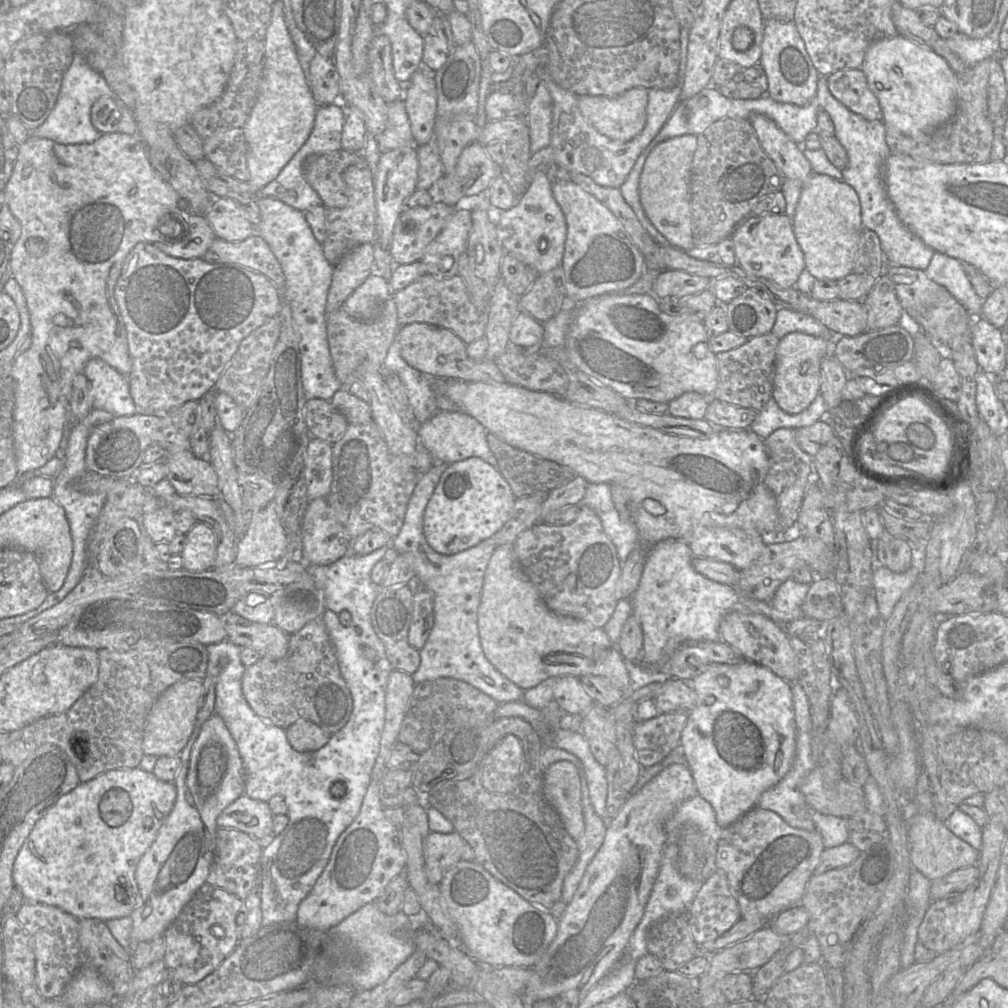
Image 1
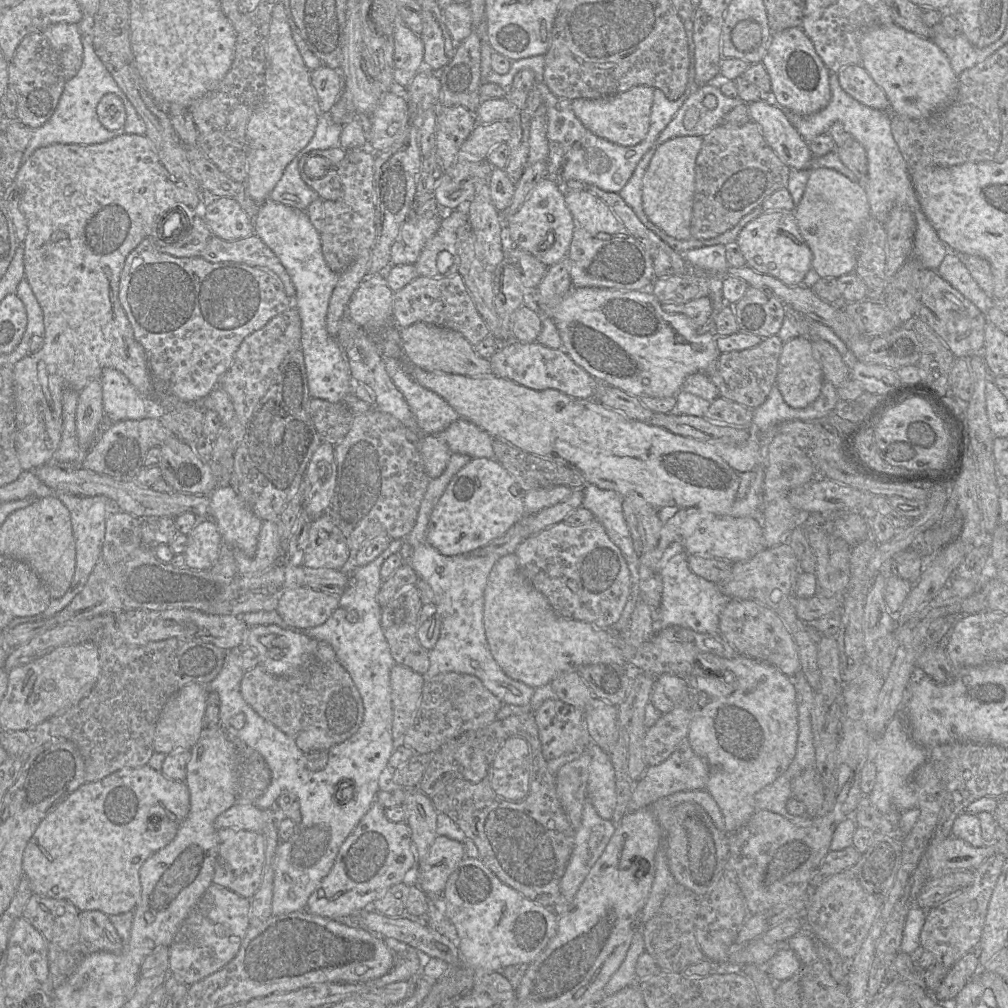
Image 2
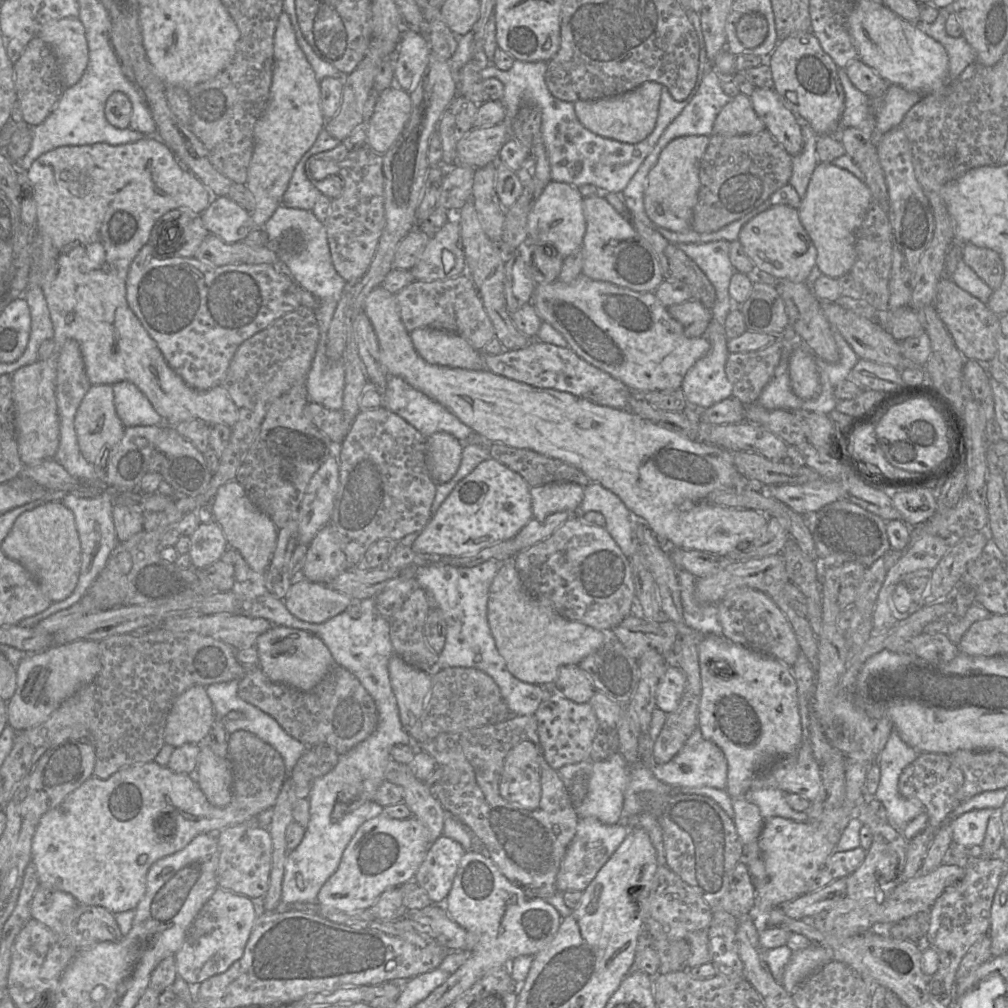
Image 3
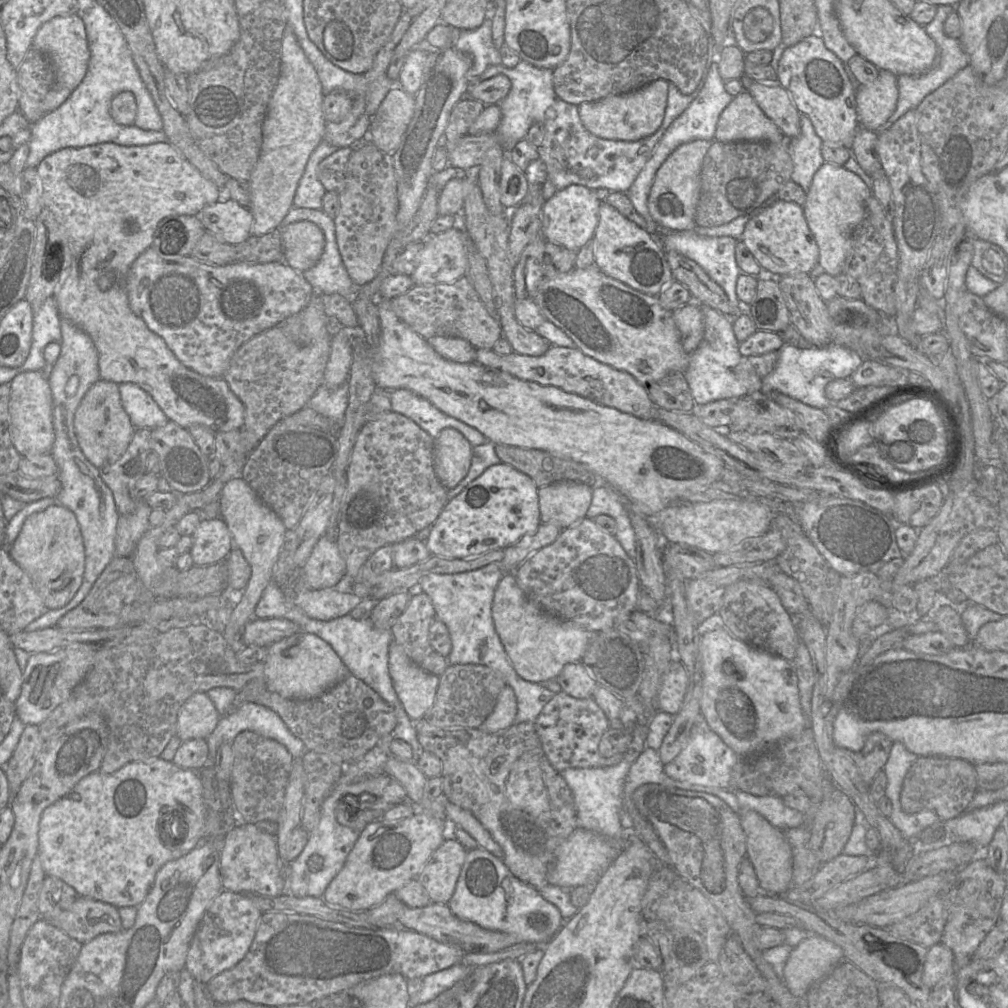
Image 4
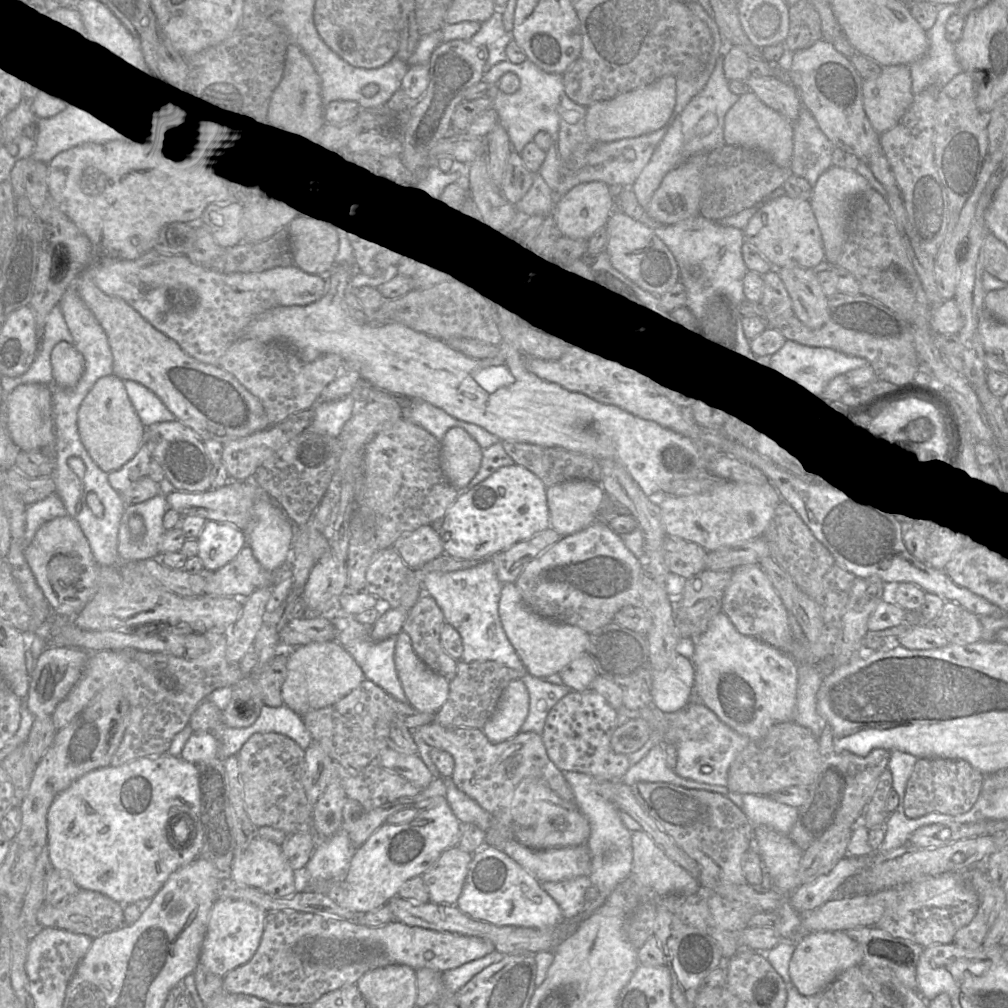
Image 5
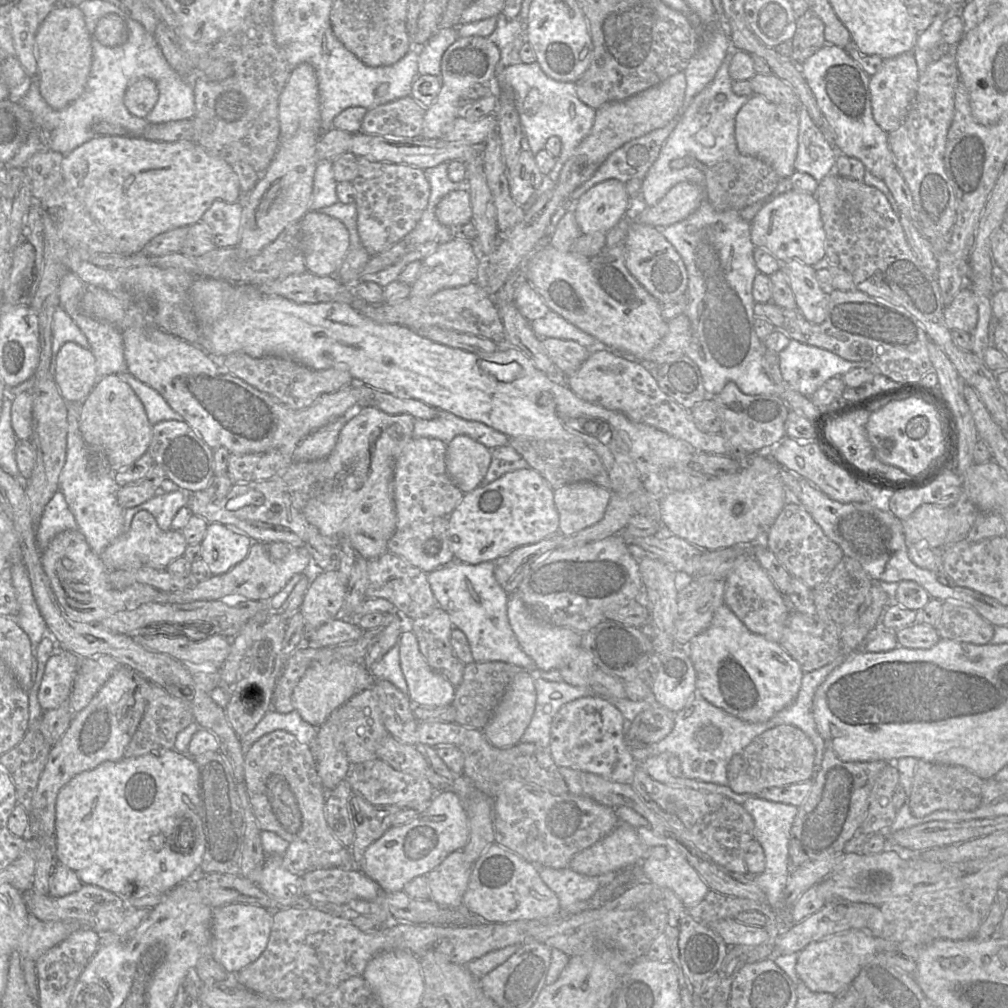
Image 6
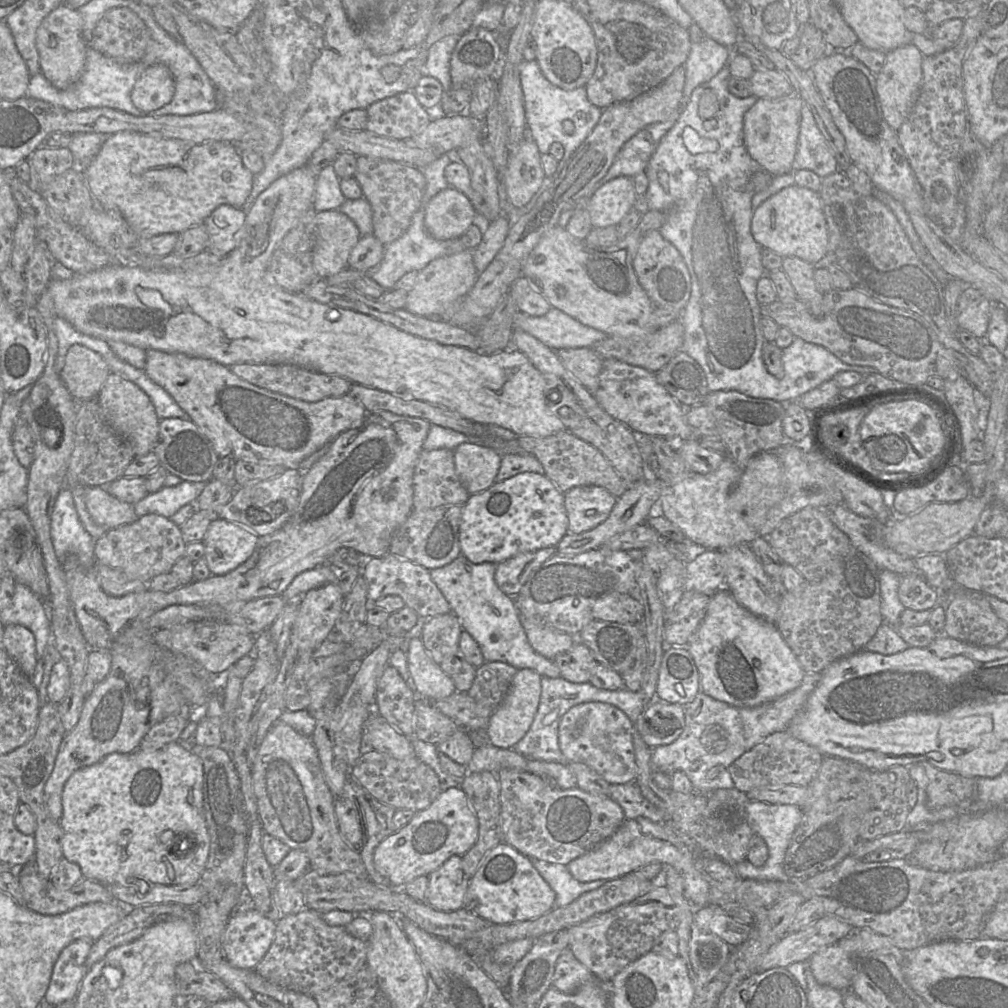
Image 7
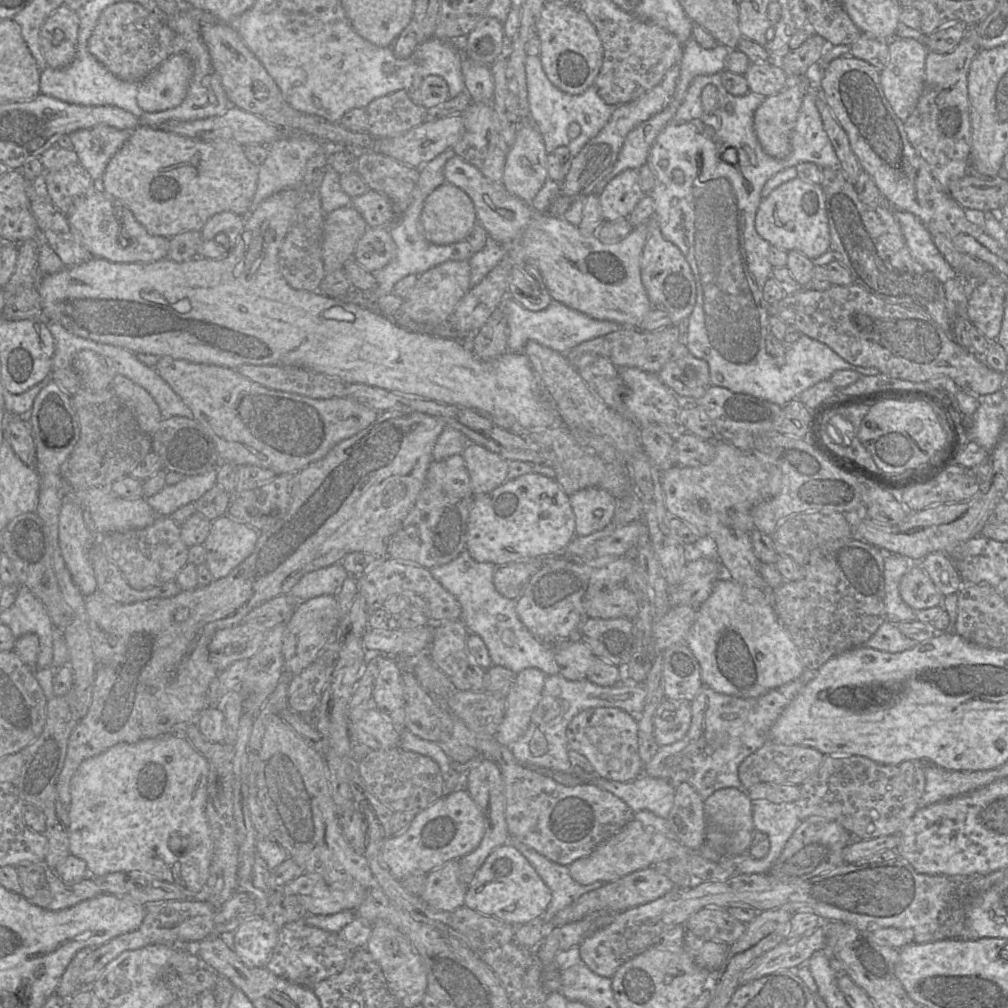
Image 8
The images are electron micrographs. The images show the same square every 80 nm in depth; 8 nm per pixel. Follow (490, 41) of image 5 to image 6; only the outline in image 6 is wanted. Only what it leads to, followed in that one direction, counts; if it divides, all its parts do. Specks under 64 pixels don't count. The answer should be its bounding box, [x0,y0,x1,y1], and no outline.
[488,13,526,68]

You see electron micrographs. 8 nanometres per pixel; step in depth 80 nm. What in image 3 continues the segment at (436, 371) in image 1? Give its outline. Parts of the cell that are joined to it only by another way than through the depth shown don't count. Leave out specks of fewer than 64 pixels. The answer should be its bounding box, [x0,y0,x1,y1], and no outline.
[410,328,486,370]

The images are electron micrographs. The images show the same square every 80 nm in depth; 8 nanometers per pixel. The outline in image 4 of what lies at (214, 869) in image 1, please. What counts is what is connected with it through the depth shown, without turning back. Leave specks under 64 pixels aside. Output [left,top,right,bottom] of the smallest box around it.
[219,823,286,897]

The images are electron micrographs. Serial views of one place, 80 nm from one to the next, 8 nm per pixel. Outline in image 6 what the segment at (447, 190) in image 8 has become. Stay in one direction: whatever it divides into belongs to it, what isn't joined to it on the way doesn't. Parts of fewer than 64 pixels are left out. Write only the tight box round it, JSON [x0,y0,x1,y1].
[435,189,472,228]

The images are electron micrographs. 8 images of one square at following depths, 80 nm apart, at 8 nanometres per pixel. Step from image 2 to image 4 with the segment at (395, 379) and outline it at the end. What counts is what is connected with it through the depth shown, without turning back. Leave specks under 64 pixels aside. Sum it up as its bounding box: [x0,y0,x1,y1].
[388,389,487,446]

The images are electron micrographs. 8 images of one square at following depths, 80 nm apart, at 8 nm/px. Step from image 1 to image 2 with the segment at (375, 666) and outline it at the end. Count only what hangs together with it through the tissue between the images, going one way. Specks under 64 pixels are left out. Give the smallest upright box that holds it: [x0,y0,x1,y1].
[207,538,405,915]

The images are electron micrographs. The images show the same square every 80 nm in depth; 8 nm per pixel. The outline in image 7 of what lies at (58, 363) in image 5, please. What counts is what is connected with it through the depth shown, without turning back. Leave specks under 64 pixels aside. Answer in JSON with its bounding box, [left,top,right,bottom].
[59,344,110,400]

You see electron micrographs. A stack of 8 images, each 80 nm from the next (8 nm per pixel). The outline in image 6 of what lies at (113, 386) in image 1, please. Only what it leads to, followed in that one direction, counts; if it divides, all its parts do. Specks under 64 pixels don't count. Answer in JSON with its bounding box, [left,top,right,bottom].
[118,371,183,425]

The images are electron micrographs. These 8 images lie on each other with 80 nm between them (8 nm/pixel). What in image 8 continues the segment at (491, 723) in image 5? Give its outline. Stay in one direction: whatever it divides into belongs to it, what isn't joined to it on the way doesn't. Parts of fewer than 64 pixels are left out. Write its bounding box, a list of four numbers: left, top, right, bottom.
[494,668,546,747]

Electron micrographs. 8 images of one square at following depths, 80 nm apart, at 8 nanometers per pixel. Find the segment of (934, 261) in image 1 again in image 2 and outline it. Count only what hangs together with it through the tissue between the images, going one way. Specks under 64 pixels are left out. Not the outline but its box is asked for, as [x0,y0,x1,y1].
[936,251,991,313]

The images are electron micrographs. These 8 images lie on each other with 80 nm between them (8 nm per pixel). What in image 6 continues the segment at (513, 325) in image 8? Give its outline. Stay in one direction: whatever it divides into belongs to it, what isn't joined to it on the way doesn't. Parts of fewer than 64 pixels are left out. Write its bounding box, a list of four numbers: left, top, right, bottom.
[530,310,607,351]

